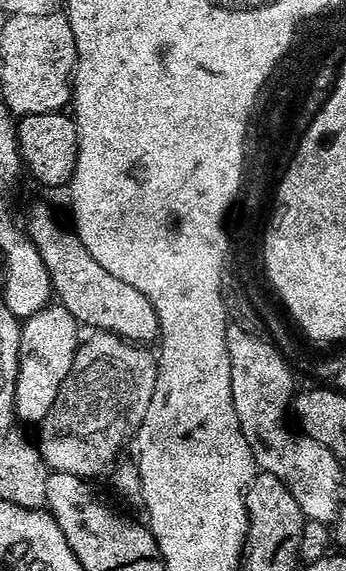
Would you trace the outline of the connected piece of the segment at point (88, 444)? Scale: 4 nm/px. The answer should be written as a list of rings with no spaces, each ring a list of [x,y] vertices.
[[[92,331],[89,337],[79,342],[70,367],[70,375],[58,387],[58,399],[54,399],[50,411],[38,423],[40,441],[38,448],[41,461],[57,473],[74,474],[85,479],[105,471],[121,456],[120,448],[136,436],[142,419],[146,417],[146,407],[154,395],[156,382],[156,357],[143,344],[127,341],[116,333]]]

